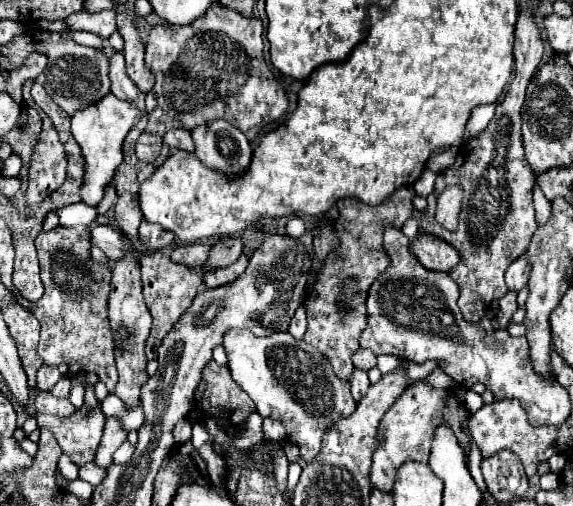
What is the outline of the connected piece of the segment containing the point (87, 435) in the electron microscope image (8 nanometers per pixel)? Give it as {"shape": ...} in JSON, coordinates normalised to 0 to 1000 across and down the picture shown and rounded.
{"shape":[[[175,796],[164,808],[143,800],[122,824],[94,824],[59,816],[66,828],[66,848],[87,848],[101,868],[108,895],[115,895],[136,923],[164,907],[164,891],[175,875],[185,820],[178,816]]]}

